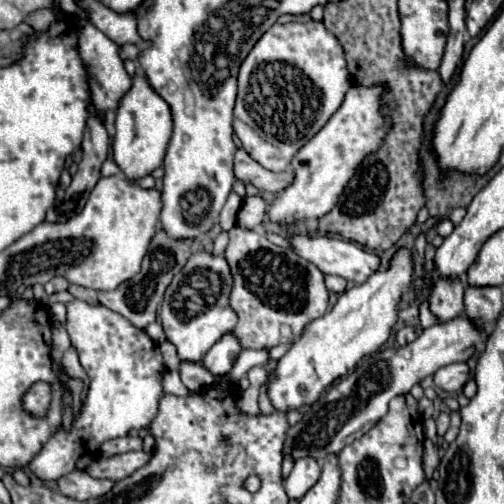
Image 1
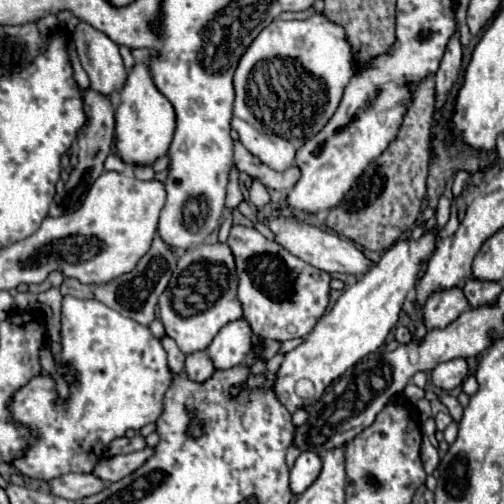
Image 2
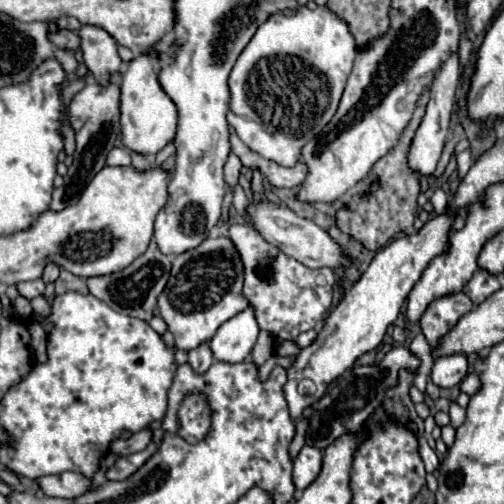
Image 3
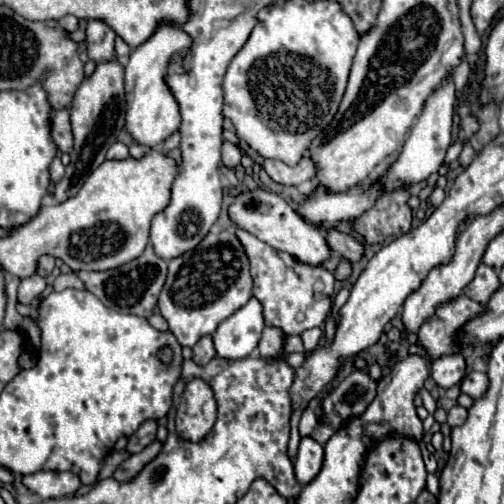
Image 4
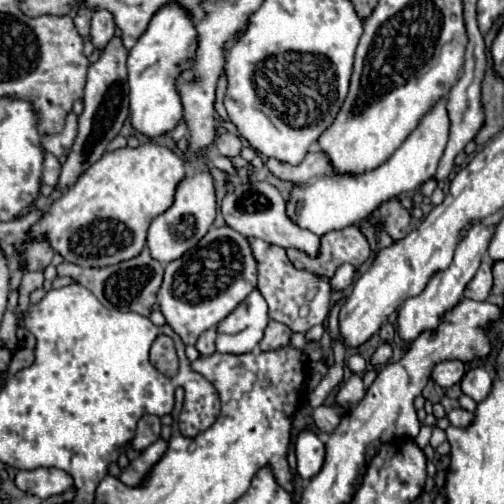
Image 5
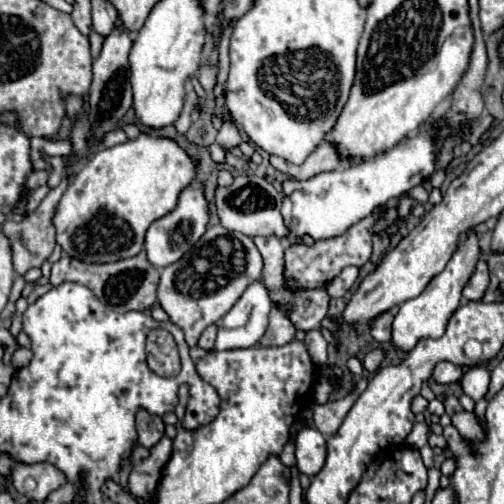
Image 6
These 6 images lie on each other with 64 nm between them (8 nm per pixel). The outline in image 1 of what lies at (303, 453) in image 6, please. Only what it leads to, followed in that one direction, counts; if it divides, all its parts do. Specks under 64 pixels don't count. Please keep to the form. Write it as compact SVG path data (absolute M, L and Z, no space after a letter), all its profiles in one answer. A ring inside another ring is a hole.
M312 458L296 460L288 480L284 482L286 494L290 500L300 500L320 478L320 466Z

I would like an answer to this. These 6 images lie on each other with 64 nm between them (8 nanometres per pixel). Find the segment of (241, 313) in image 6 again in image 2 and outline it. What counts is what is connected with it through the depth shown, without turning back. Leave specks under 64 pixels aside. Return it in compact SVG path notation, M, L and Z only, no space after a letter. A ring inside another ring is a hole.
M236 320L218 332L206 352L216 370L228 370L244 360L250 344L252 332L248 332L248 324L244 324L244 320Z

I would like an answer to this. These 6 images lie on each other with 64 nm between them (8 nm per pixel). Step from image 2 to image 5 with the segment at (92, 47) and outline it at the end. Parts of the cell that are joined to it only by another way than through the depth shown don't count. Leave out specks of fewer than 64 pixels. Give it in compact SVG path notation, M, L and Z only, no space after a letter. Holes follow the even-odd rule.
M94 10L92 12L92 24L90 24L90 40L98 52L104 52L108 42L114 38L116 26L110 12Z

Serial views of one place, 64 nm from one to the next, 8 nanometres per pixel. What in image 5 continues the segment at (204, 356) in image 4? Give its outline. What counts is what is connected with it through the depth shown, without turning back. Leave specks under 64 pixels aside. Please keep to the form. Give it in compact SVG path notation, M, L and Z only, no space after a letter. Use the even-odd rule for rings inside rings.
M210 328L208 332L204 332L202 336L200 336L200 340L196 342L196 348L198 348L198 352L200 352L200 356L212 356L214 352L216 352L216 348L214 348L214 338L216 338L216 328Z

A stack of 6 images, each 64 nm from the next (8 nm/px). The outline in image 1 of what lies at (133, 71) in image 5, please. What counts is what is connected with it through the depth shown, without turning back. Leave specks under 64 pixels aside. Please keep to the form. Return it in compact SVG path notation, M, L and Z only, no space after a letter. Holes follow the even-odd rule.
M136 76L132 80L128 96L124 96L116 112L114 140L112 140L112 158L126 176L126 180L130 182L140 180L152 174L158 166L162 166L170 134L172 134L170 106L152 90L152 86L144 78Z

